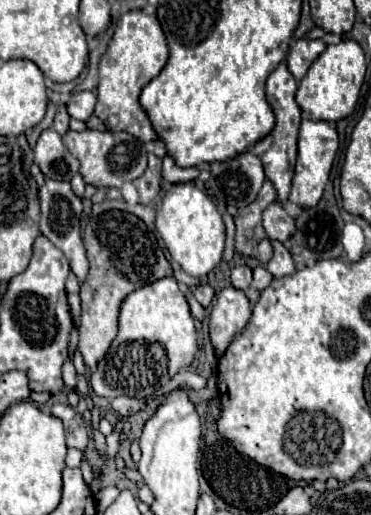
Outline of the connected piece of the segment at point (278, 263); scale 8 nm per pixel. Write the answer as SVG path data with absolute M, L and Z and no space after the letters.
M272 241L272 245L274 245L274 257L266 265L266 269L272 273L274 279L292 275L296 269L294 269L294 261L292 261L290 251L280 241Z

